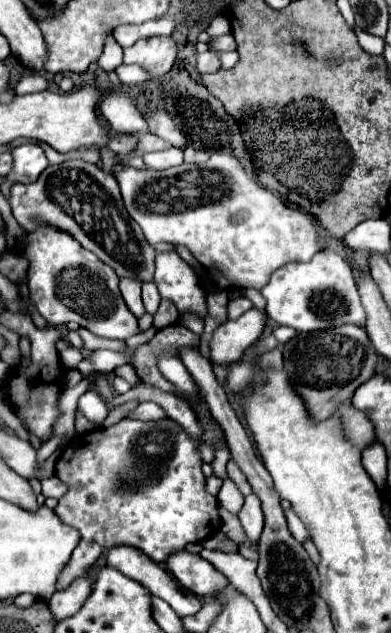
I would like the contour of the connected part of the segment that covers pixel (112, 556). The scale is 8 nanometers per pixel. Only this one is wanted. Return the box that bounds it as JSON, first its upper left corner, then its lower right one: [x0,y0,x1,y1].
[107,547,201,617]

